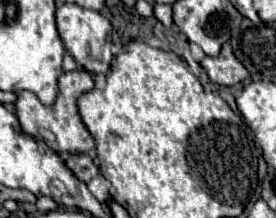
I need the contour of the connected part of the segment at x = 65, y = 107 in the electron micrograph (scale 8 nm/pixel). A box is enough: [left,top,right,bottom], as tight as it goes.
[16,69,94,155]

